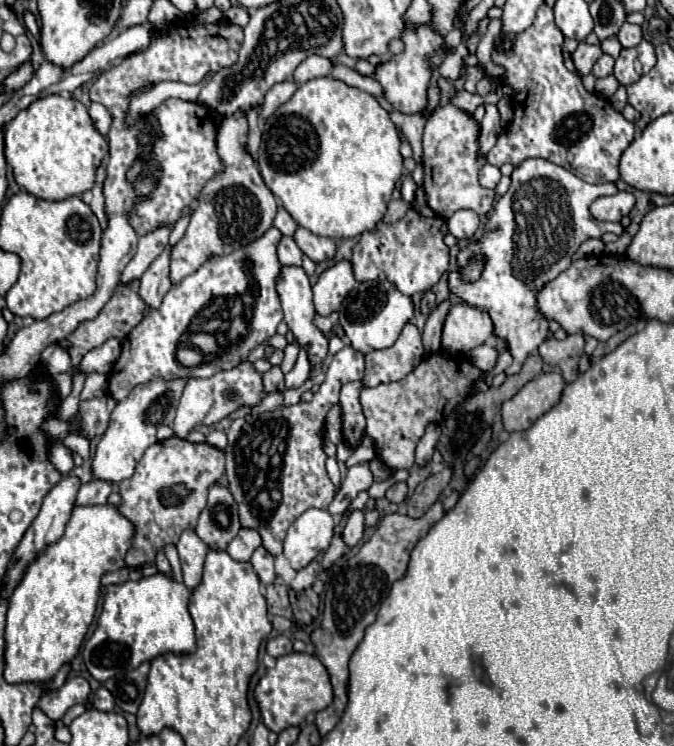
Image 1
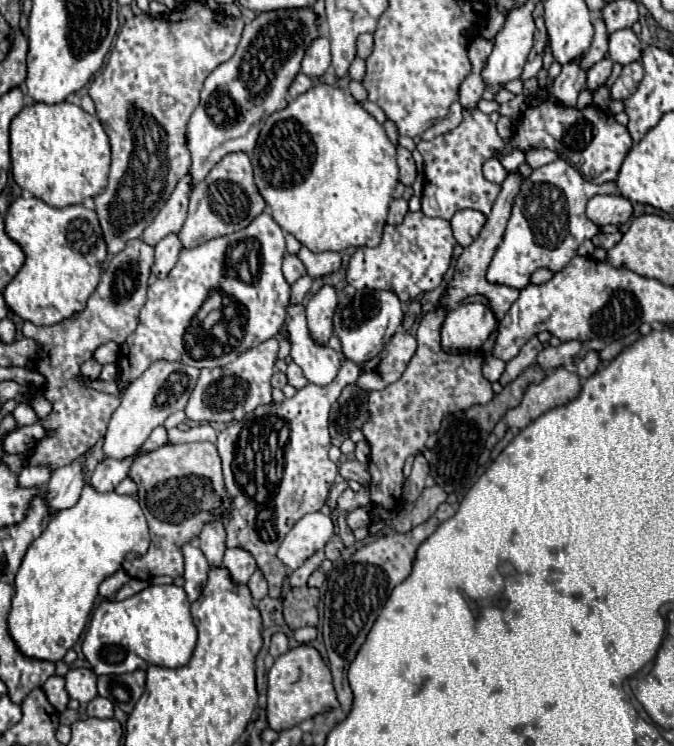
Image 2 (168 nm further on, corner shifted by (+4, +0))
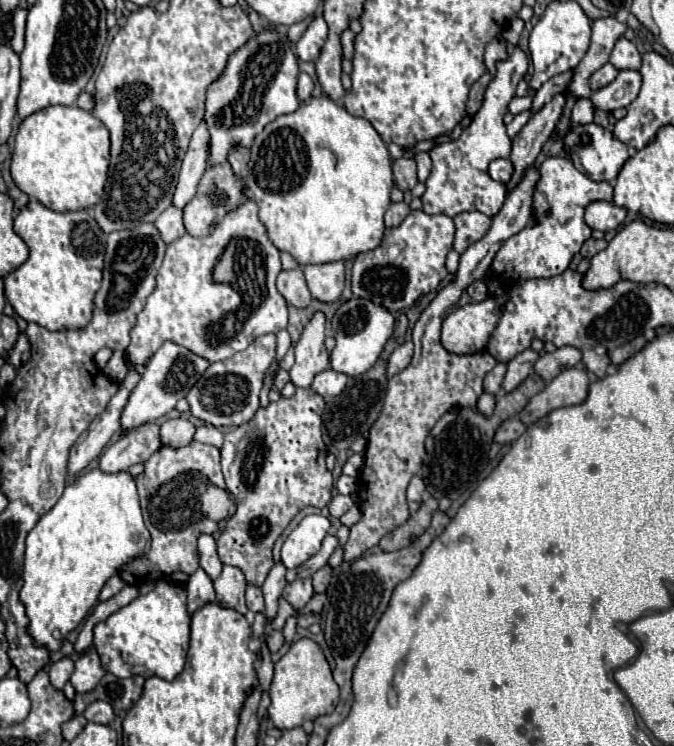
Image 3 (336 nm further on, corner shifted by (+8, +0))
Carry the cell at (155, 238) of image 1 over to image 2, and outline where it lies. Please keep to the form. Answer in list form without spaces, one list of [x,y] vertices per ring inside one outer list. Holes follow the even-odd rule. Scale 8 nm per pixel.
[[[185,174],[177,182],[177,186],[175,186],[173,194],[169,196],[167,204],[163,206],[161,214],[155,218],[155,222],[149,226],[149,230],[145,230],[145,234],[143,234],[145,242],[149,242],[149,244],[155,246],[165,234],[181,230],[181,226],[183,226],[183,222],[187,218],[187,204],[189,204],[191,190],[193,190],[191,176]]]

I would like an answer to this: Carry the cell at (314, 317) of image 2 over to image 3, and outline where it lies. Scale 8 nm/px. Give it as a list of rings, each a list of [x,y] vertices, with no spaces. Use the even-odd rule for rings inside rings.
[[[317,310],[305,324],[301,340],[295,344],[291,382],[299,388],[309,388],[313,376],[325,368],[329,368],[329,352],[325,350],[325,314]]]

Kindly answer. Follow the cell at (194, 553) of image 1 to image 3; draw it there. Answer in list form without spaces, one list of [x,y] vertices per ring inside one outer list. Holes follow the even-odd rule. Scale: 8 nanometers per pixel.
[[[197,568],[189,580],[187,580],[187,608],[189,614],[193,614],[199,606],[205,602],[215,600],[215,590],[213,590],[213,580],[205,574],[205,570]]]

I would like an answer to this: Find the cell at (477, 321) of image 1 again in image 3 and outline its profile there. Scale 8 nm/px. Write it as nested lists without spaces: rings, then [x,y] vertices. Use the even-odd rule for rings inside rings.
[[[493,298],[455,308],[443,322],[443,348],[453,354],[473,354],[483,350],[499,316],[501,306]]]

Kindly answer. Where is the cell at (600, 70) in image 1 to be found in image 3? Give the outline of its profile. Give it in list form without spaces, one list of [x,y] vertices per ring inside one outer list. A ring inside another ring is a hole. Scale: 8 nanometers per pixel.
[[[613,64],[601,66],[599,70],[595,70],[595,72],[591,74],[591,78],[589,78],[589,88],[591,88],[593,92],[597,92],[599,88],[607,86],[609,82],[613,82],[615,76],[617,76],[617,72],[619,72],[619,70],[617,70]]]

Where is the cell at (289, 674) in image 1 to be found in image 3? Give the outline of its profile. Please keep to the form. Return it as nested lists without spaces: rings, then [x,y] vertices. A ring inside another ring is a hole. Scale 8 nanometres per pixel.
[[[301,638],[293,642],[287,654],[275,664],[269,698],[269,718],[279,730],[301,726],[305,720],[315,720],[317,716],[331,714],[335,710],[339,704],[339,688],[331,676],[331,668],[321,648],[313,640]]]

